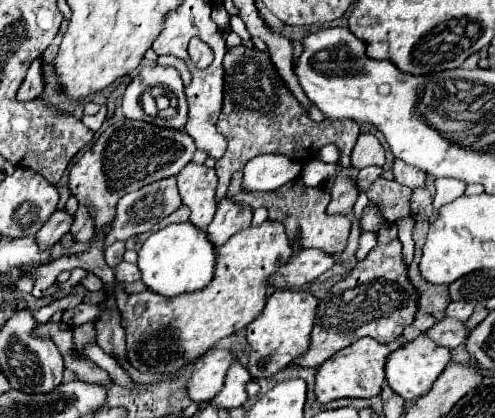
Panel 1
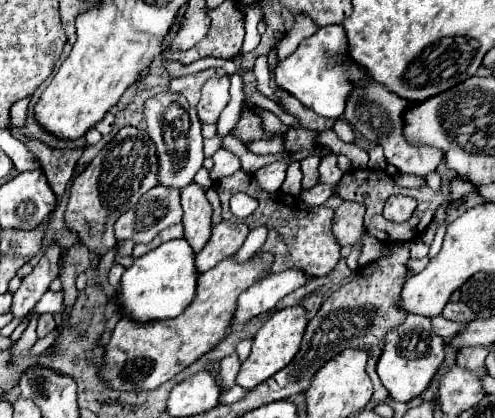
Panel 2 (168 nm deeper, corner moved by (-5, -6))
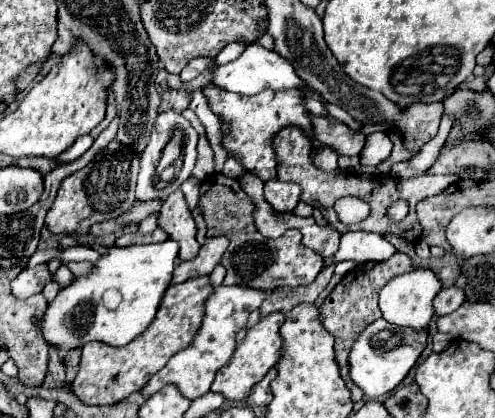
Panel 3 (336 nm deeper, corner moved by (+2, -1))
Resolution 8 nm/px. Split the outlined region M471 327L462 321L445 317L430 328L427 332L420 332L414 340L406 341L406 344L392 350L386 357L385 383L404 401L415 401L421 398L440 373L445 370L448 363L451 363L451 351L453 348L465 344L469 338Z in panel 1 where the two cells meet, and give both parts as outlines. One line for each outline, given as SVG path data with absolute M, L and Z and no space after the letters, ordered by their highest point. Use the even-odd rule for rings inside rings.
M445 317L426 332L426 335L437 342L439 346L445 346L450 349L465 344L469 338L471 327L462 321L454 318Z
M420 332L414 340L406 341L406 344L392 350L386 357L385 383L404 398L404 401L415 401L430 390L440 373L445 370L448 363L451 363L450 353L450 349L439 346L426 335L426 332Z

